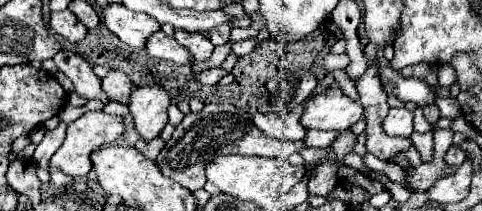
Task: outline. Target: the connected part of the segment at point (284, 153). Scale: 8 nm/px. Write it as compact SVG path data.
M206 105L200 113L190 113L182 119L182 123L174 129L172 137L166 141L162 151L158 153L158 165L160 171L180 183L186 189L194 193L196 187L204 187L206 175L204 169L208 163L212 163L218 155L260 155L260 157L282 157L288 159L292 153L300 151L304 147L302 141L276 141L264 137L256 125L252 123L252 117L234 105Z

